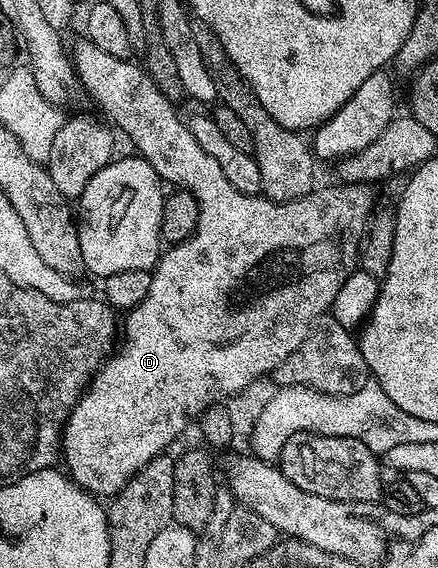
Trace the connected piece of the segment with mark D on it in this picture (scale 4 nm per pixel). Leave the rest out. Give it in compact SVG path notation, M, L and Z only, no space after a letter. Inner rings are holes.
M80 38L76 42L75 54L73 52L73 65L80 85L84 89L87 87L87 92L95 99L96 106L108 116L106 119L116 129L119 127L127 135L128 142L135 147L132 149L142 156L145 162L149 162L149 166L153 166L153 170L157 170L160 180L174 186L176 189L193 193L199 203L199 221L195 227L195 232L189 239L184 240L181 244L168 247L160 255L159 263L155 265L151 272L149 294L138 306L126 313L127 321L124 324L122 321L121 336L124 336L127 341L120 346L119 353L117 353L117 348L114 354L108 355L107 359L100 364L99 371L91 377L91 383L87 385L83 395L76 401L74 411L67 415L67 422L63 425L61 460L62 463L67 463L67 468L65 467L66 475L74 480L78 488L85 489L96 498L104 498L103 496L107 496L106 498L115 497L126 486L128 480L134 477L136 472L140 472L154 456L164 455L170 449L167 447L190 424L192 427L204 412L214 409L218 405L215 404L218 400L245 391L254 380L259 380L262 376L270 377L275 368L281 366L281 362L285 362L285 358L289 358L289 354L293 354L293 350L297 350L297 346L301 346L301 342L305 342L305 338L315 327L319 317L330 309L331 304L337 297L337 292L345 284L345 280L349 278L352 272L356 271L357 265L360 263L360 245L365 239L368 221L371 220L377 208L375 196L371 193L372 189L366 184L340 183L339 188L322 188L322 186L319 186L308 192L306 196L296 200L286 200L280 204L275 200L268 200L262 194L258 196L241 194L241 190L237 190L237 186L232 186L229 178L225 178L225 170L221 170L217 158L213 158L213 154L205 154L205 150L201 150L197 138L193 138L193 134L189 130L187 120L184 117L179 117L179 112L175 109L178 107L169 98L165 98L165 94L161 94L161 90L157 90L157 82L153 82L153 78L149 78L149 74L143 69L142 63L135 61L134 64L133 61L134 59L131 58L126 60L113 58L113 54L105 54L105 50L93 46L93 42L86 38ZM87 407L96 408L97 411L104 412L109 419L115 421L112 424L103 424L100 428L95 424L83 424L83 420L78 414L85 411Z

